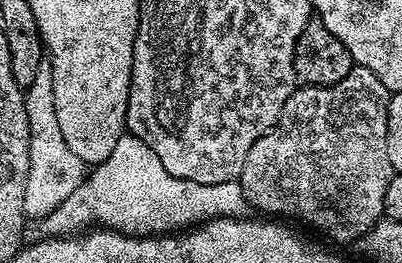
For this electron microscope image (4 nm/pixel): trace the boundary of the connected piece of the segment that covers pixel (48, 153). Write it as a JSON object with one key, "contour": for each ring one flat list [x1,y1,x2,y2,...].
{"contour":[[42,61,40,72,36,72,36,80,31,86,25,87,24,93,28,112,28,128,30,129,30,147,28,148,30,167,24,188,24,212,27,219,37,220,48,216,48,212,52,212,60,204,64,204,64,200,68,200,68,196,72,196,72,192,76,192,76,188,80,188,80,184,86,179,88,167,85,162,80,160,80,156,76,156,76,152,70,150,68,144,64,144,64,132,60,132,60,123,56,121,56,104,52,92,52,68,49,61]]}

